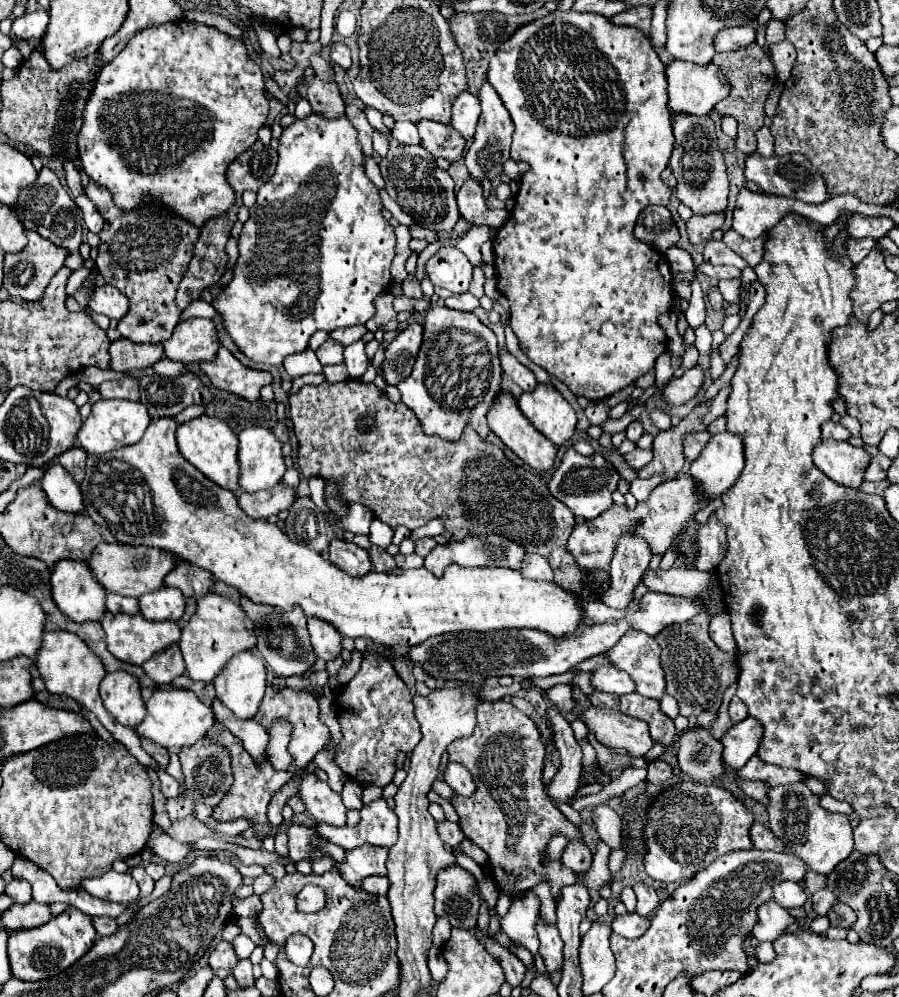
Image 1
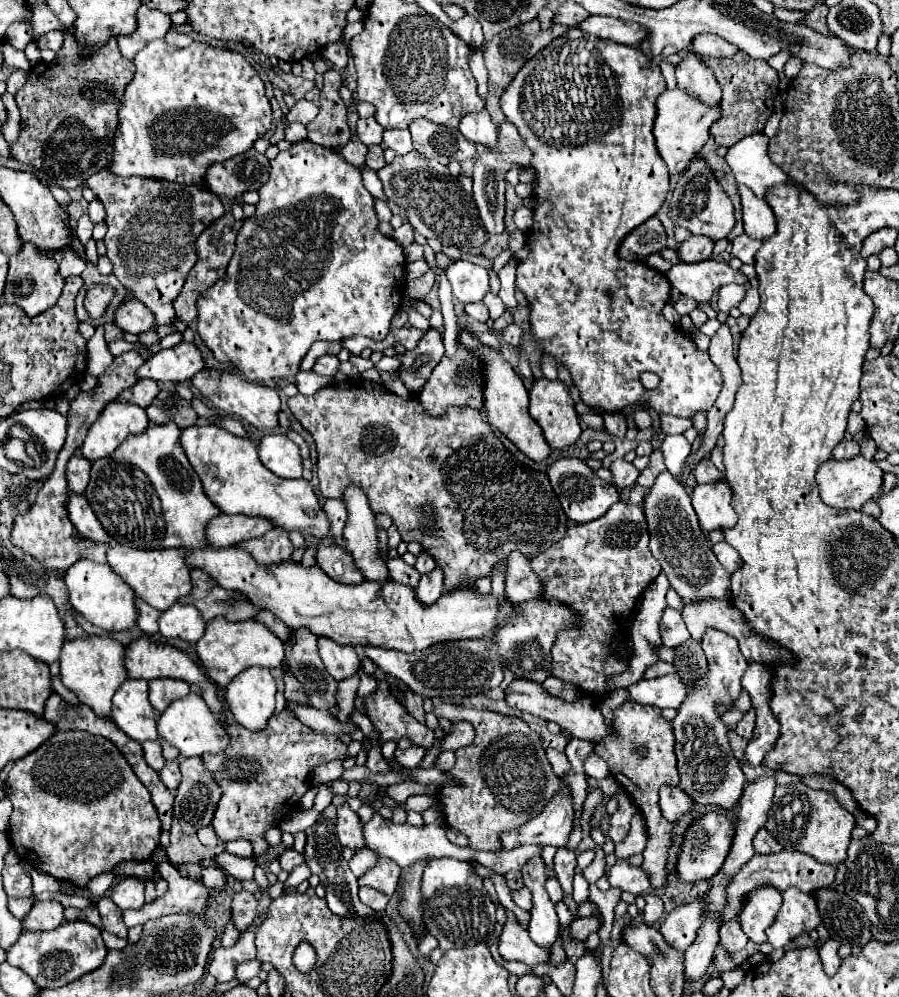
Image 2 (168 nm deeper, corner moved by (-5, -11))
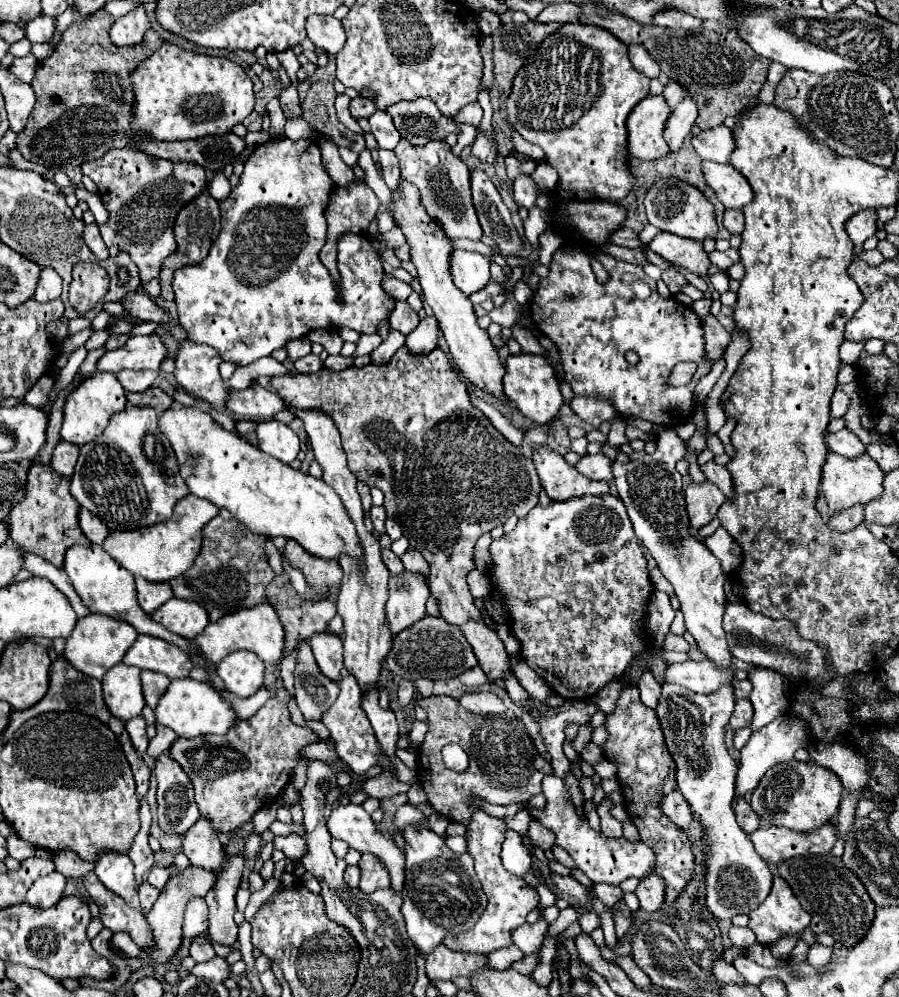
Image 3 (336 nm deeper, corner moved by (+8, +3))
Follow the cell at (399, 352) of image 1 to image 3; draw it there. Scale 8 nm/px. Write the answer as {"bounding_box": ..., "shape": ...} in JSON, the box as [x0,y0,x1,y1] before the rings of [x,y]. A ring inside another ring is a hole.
{"bounding_box":[406,317,438,355],"shape":[[[426,317],[418,323],[418,327],[406,335],[406,347],[412,355],[424,355],[436,349],[438,345],[438,321],[434,317]]]}

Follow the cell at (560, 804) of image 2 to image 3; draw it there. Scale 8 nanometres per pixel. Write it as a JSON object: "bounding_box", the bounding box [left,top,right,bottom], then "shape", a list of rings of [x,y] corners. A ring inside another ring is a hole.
{"bounding_box":[444,811,538,955],"shape":[[[476,811],[472,815],[472,821],[468,823],[468,833],[466,833],[468,853],[472,855],[472,859],[476,863],[478,879],[482,883],[484,893],[488,895],[488,907],[484,909],[480,921],[468,933],[460,933],[456,937],[446,937],[444,939],[444,945],[448,945],[450,949],[460,949],[460,951],[466,951],[466,953],[484,953],[484,955],[488,955],[488,953],[492,953],[492,951],[496,951],[500,947],[512,945],[510,931],[514,927],[522,925],[526,921],[526,915],[538,903],[538,893],[528,889],[522,881],[516,881],[516,877],[512,877],[504,869],[504,865],[500,861],[500,847],[502,847],[506,831],[508,831],[508,827],[506,827],[504,819],[492,817],[492,815],[484,813],[484,811]]]}

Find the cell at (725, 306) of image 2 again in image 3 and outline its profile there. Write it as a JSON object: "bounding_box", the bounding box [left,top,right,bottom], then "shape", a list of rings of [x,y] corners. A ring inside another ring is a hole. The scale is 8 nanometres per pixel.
{"bounding_box":[648,233,710,277],"shape":[[[658,233],[650,243],[648,249],[658,253],[660,257],[664,257],[666,261],[674,263],[674,265],[682,265],[688,271],[706,277],[708,269],[710,269],[710,261],[708,255],[704,253],[703,242],[692,241],[692,239],[684,239],[678,237],[674,233]]]}

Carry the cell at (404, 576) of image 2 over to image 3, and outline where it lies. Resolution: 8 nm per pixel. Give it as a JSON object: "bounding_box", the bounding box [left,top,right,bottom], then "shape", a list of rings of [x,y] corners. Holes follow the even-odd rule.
{"bounding_box":[382,549,404,575],"shape":[[[382,549],[382,561],[384,561],[384,565],[388,567],[390,575],[400,575],[400,573],[404,571],[402,561],[400,561],[390,549]]]}

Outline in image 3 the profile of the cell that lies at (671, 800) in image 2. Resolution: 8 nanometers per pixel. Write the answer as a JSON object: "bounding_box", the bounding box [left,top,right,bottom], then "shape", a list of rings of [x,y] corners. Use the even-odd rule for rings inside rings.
{"bounding_box":[658,789,692,829],"shape":[[[678,789],[676,791],[670,791],[666,795],[660,795],[658,805],[660,805],[662,813],[672,823],[676,823],[680,829],[688,829],[688,825],[692,821],[692,811],[690,811],[688,801],[684,801],[684,797],[682,797],[682,793]]]}

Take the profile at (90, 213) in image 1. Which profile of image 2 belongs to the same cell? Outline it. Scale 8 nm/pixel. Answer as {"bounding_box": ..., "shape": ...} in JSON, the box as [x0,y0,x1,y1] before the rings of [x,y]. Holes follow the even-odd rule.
{"bounding_box":[89,201,105,223],"shape":[[[91,201],[89,203],[89,215],[91,215],[91,221],[93,223],[103,223],[105,221],[105,209],[103,209],[103,203],[101,201]]]}

